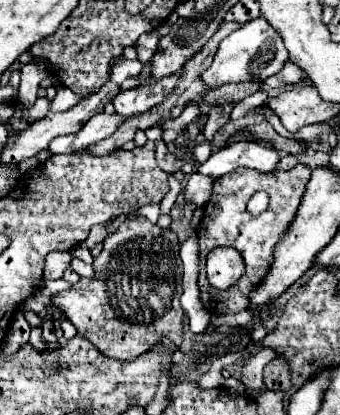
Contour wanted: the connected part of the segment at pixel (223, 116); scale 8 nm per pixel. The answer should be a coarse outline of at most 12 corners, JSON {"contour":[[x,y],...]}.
{"contour":[[231,104],[209,110],[203,128],[207,140],[229,120]]}

